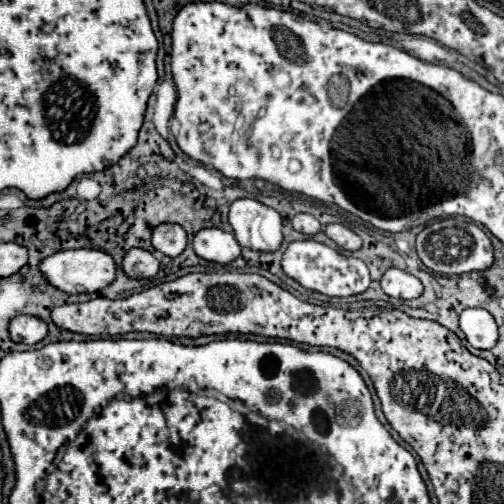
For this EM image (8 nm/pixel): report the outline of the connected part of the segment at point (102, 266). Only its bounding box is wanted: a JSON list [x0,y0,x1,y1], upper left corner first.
[40,248,116,294]

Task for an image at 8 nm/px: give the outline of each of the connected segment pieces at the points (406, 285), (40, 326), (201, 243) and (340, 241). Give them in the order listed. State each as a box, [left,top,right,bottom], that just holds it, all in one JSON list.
[[382,268,422,300],[10,316,48,344],[194,228,240,264],[322,224,362,250]]

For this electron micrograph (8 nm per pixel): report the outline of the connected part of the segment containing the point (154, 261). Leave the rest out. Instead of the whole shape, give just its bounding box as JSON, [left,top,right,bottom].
[122,248,160,278]

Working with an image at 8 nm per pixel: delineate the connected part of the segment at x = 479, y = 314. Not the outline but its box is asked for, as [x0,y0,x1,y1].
[460,308,498,350]

